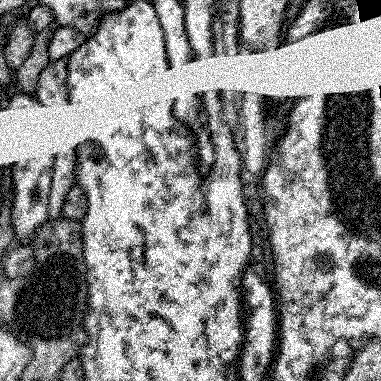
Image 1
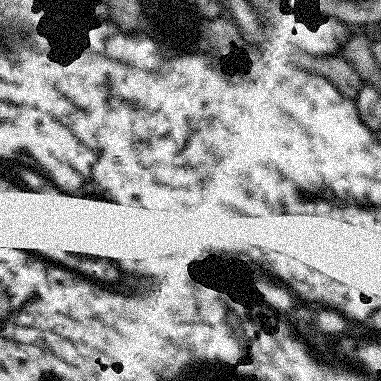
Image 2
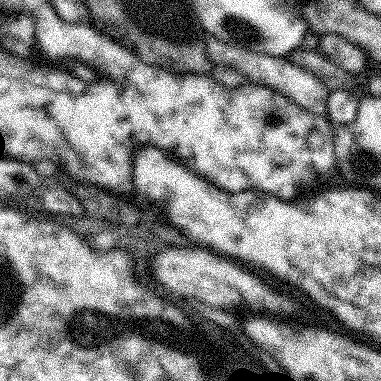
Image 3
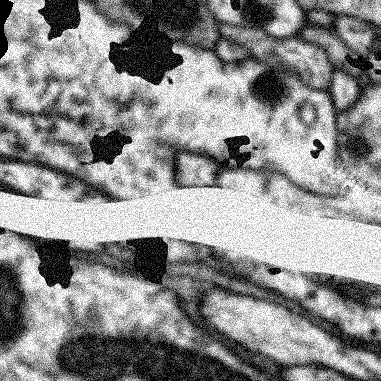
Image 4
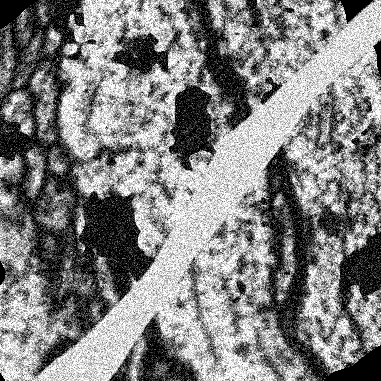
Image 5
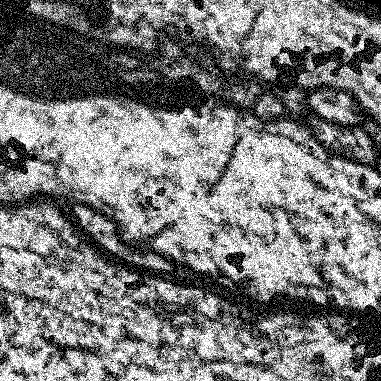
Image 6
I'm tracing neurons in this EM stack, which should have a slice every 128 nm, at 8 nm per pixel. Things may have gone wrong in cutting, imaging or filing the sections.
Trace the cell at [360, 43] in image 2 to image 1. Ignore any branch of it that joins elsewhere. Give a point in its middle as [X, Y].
[28, 78]

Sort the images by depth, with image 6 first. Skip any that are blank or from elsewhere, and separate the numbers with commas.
6, 5, 2, 1, 4, 3

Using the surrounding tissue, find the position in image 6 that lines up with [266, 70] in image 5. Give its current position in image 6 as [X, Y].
[234, 323]

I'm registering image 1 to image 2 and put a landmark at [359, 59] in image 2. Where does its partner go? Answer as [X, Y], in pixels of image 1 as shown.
[37, 56]

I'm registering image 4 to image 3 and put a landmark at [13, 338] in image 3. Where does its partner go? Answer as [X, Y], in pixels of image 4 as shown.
[17, 364]

